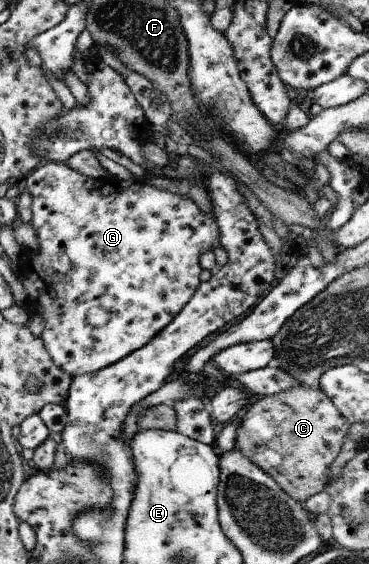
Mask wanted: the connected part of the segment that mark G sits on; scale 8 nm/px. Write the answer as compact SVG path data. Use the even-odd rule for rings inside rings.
M50 161L43 162L36 167L23 178L21 185L27 187L32 195L30 224L36 232L36 238L38 238L38 252L22 247L22 258L19 260L19 275L27 294L27 308L30 310L29 312L42 315L45 321L45 327L41 334L44 348L52 357L54 364L62 372L66 372L70 378L78 378L82 374L94 374L122 360L122 358L126 358L128 354L132 354L135 350L140 350L142 346L146 346L162 328L166 328L174 320L174 316L186 306L186 302L190 300L191 296L194 296L194 292L200 284L200 272L202 272L200 256L204 252L210 252L220 247L220 230L216 218L212 217L213 212L206 214L192 199L146 184L146 176L128 180L120 180L114 175L108 175L107 178L90 178L76 172L68 163ZM92 304L102 304L106 310L116 310L118 314L112 314L108 326L94 328L86 320L86 312L92 308Z

